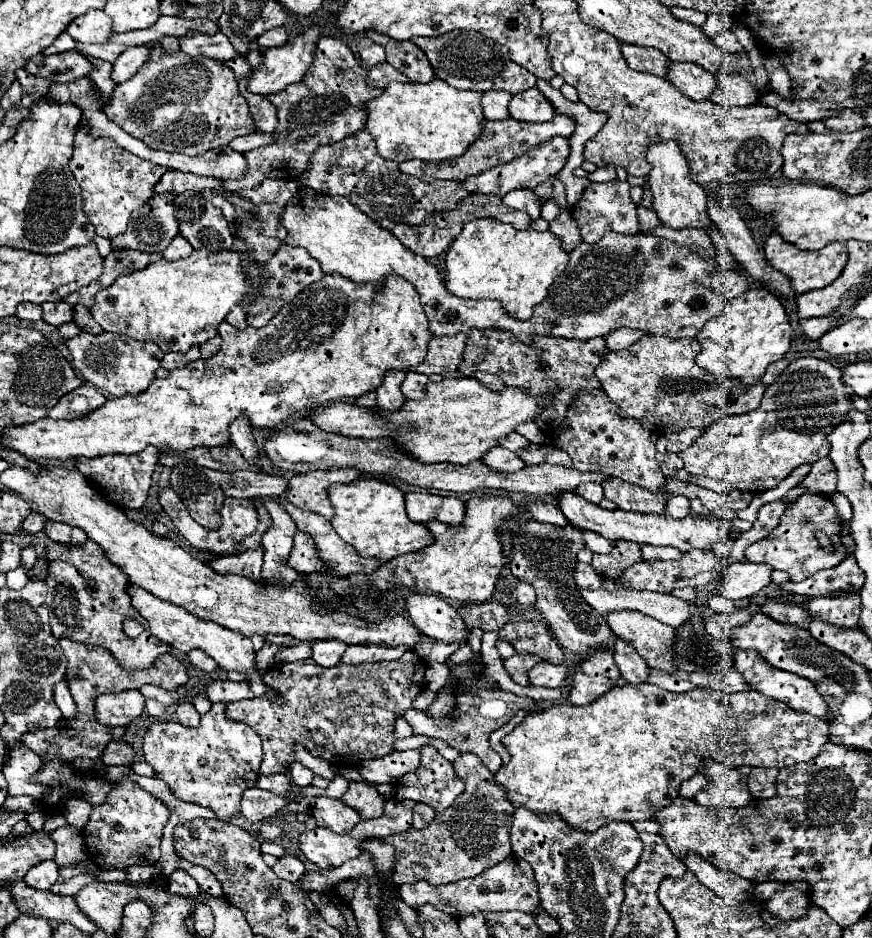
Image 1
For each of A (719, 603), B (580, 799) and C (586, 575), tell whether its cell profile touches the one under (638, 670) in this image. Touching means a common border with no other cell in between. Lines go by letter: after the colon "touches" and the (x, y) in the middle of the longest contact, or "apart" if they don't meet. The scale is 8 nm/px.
A: apart
B: touches (636, 684)
C: apart

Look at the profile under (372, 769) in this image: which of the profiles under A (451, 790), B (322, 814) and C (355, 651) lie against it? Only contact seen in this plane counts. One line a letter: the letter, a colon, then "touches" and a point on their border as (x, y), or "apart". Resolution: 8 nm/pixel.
A: touches (410, 770)
B: apart
C: apart

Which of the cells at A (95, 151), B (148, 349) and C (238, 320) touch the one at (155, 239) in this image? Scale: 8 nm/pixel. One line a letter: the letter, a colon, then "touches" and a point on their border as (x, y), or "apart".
A: touches (129, 219)
B: apart
C: apart

